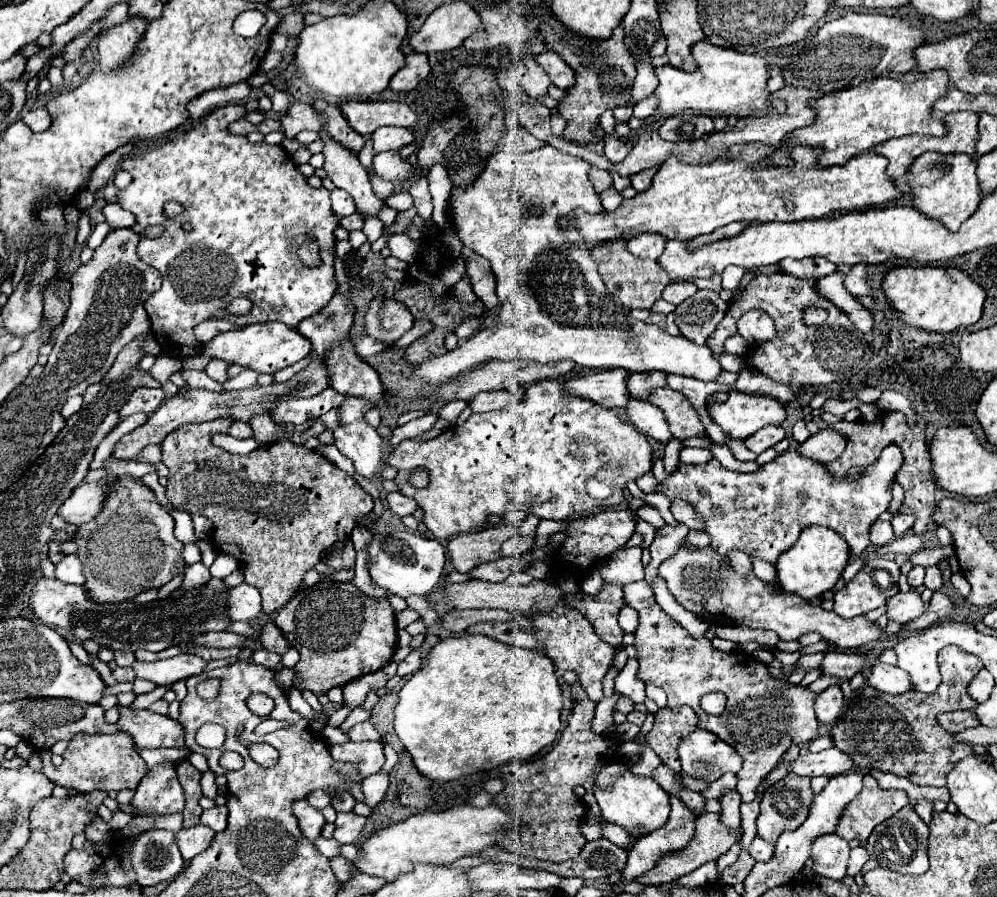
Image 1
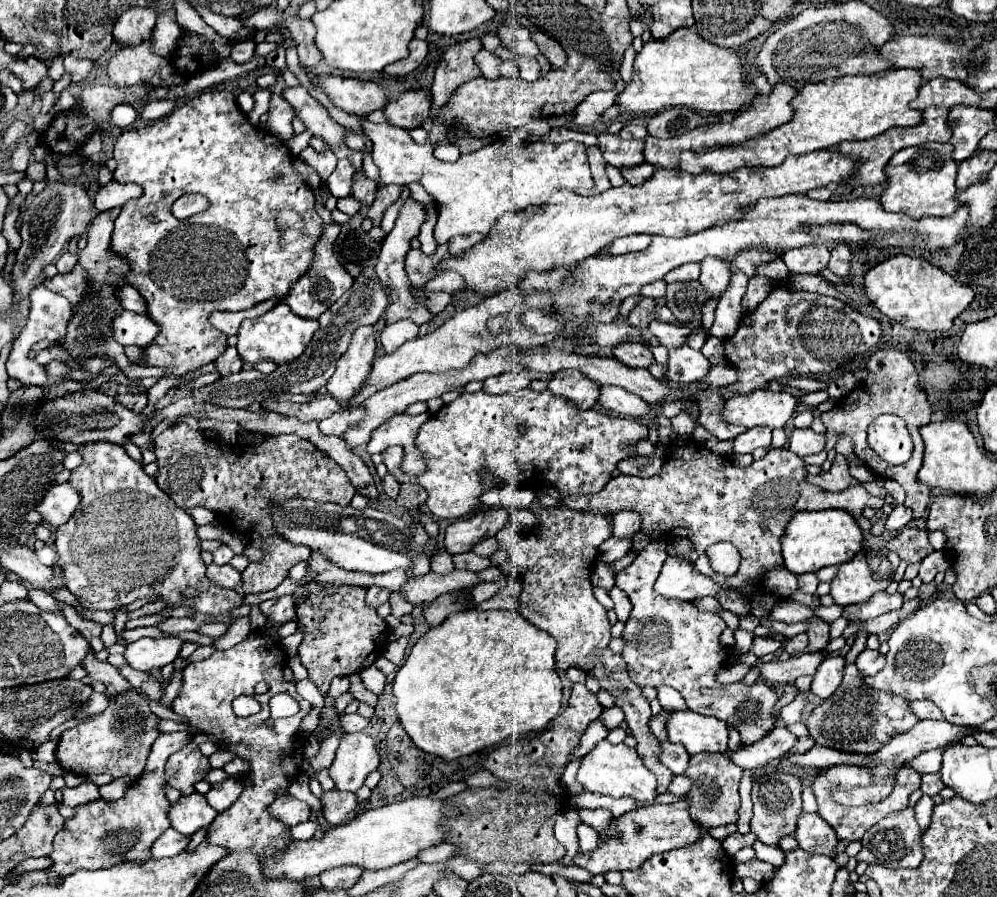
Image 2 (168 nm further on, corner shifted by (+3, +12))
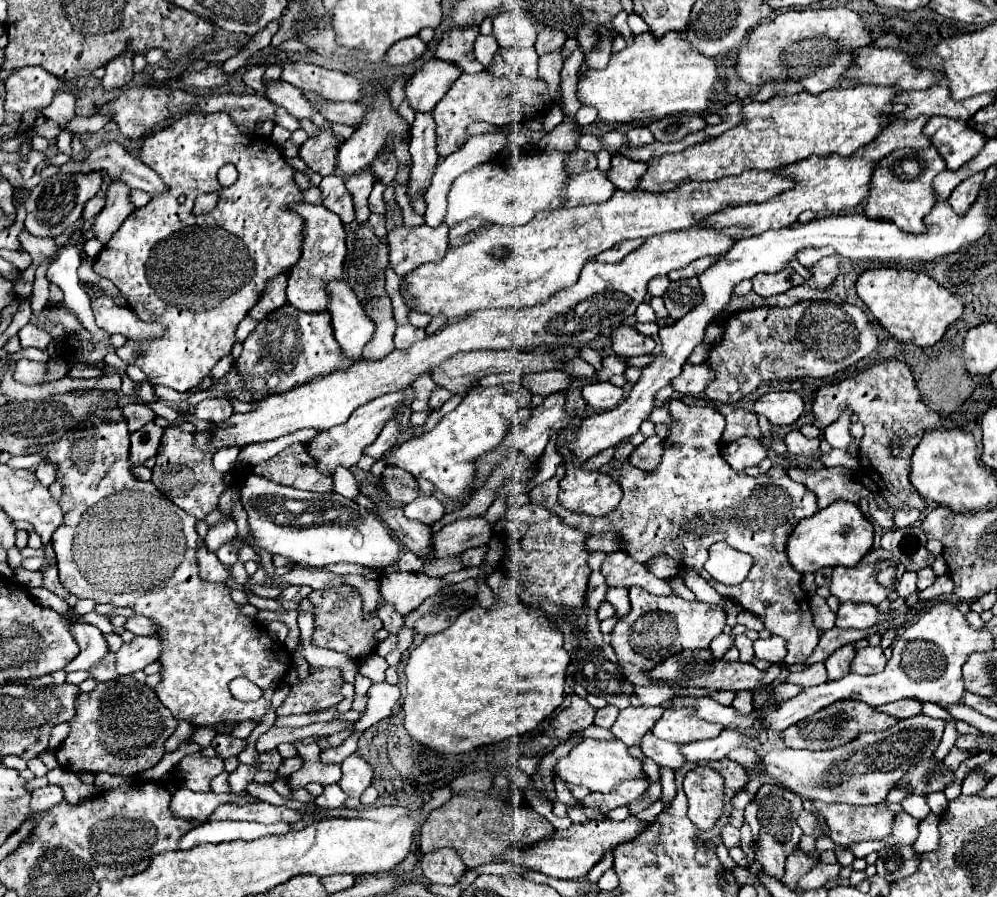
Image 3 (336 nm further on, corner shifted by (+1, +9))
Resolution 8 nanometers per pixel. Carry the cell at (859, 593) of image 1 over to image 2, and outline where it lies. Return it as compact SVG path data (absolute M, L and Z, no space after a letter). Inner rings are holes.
M868 548L868 550L860 550L850 562L842 564L838 568L836 578L830 582L830 596L834 598L834 602L838 606L848 606L848 604L858 604L858 602L866 602L872 594L882 592L888 588L888 584L892 582L892 576L896 572L896 566L900 564L900 558L894 556L890 550L886 548Z

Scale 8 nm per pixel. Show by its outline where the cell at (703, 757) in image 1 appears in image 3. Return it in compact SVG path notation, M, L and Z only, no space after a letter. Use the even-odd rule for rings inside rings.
M666 709L664 715L656 721L652 727L652 733L658 739L668 739L676 741L678 745L686 745L692 741L702 741L702 739L714 739L722 733L722 725L718 723L708 723L696 717L692 709Z

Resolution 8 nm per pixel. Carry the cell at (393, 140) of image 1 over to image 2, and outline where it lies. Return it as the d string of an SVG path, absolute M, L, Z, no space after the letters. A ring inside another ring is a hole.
M406 90L394 102L386 104L386 118L392 126L412 130L430 120L430 90Z

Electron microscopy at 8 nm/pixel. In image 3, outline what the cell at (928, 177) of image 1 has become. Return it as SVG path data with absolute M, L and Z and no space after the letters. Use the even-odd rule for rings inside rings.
M930 145L928 149L896 149L892 151L888 157L884 157L880 161L880 165L876 165L874 175L872 175L872 189L870 195L866 199L866 207L864 207L864 215L870 219L882 219L882 221L892 221L896 223L902 231L908 233L922 233L928 227L924 225L924 217L930 213L930 209L936 205L936 191L932 189L932 181L934 177L946 169L944 157L938 153L938 149L934 145Z

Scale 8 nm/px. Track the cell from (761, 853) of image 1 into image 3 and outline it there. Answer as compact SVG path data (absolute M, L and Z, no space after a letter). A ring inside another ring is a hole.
M726 825L724 831L722 831L722 843L726 845L726 849L740 847L740 831L732 825Z

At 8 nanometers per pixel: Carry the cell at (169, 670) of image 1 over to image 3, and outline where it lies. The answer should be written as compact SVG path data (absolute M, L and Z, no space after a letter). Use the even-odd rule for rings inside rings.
M134 637L128 645L124 643L116 653L116 671L120 675L142 671L146 665L158 661L160 655L162 655L160 637Z

